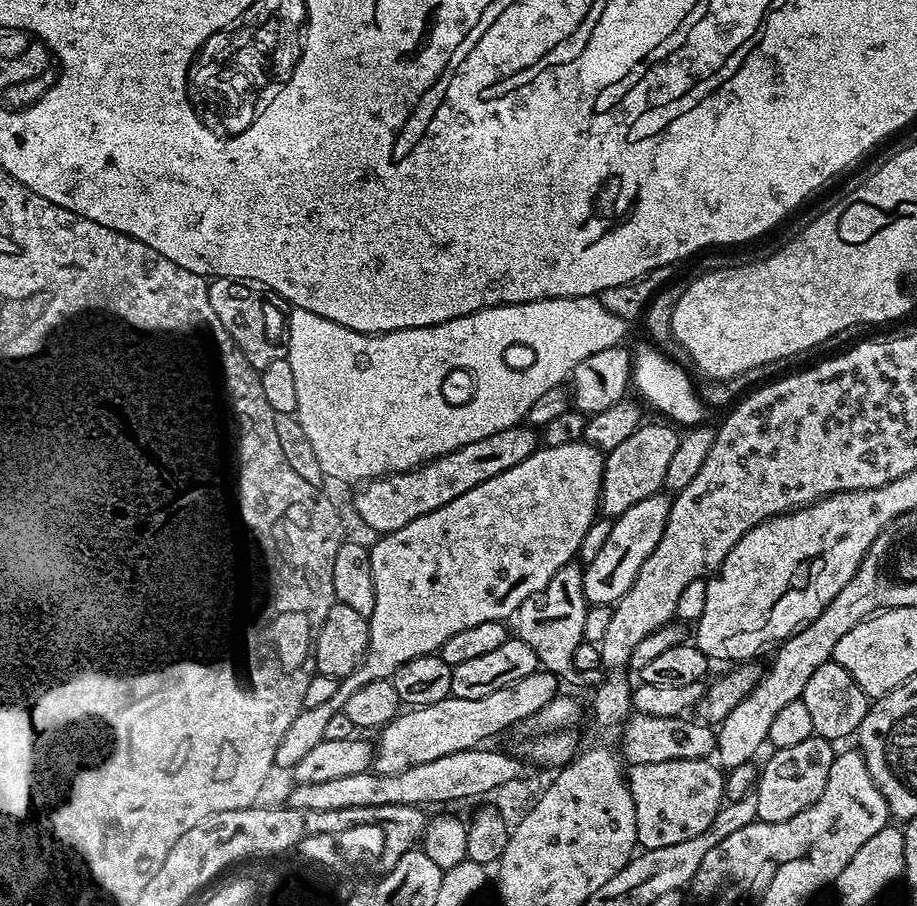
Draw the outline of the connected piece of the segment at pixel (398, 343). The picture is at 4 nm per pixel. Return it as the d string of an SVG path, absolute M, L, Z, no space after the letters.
M594 296L527 300L521 304L503 304L493 308L483 308L474 314L459 316L450 322L422 326L414 330L379 332L377 336L355 332L346 326L338 326L338 322L330 322L330 318L310 314L310 310L292 308L288 314L288 354L286 358L290 362L290 370L294 370L294 386L298 393L298 406L294 415L302 422L302 430L306 430L306 438L310 438L310 446L314 446L314 454L318 454L318 462L322 466L325 477L332 479L333 476L336 480L373 481L377 477L410 471L430 460L448 455L468 443L478 442L478 438L490 438L490 434L498 434L498 430L517 427L527 417L530 406L534 406L534 402L538 402L538 398L546 394L546 390L561 387L571 377L578 362L582 362L582 358L590 358L590 354L598 354L598 350L617 347L623 341L620 339L627 334L628 328L630 328L629 321L606 310L606 306Z

